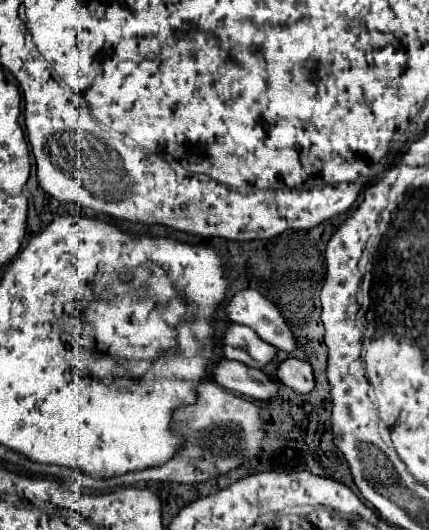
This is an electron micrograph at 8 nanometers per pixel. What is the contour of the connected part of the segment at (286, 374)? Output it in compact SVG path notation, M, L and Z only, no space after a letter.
M287 358L287 360L279 362L277 368L273 370L273 374L269 374L269 376L273 380L277 380L279 384L295 390L297 394L307 394L315 386L311 364L305 360L297 360L297 358Z

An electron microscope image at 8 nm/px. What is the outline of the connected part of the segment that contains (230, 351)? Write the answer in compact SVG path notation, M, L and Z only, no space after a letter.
M229 324L223 336L221 352L229 360L239 360L251 368L265 368L277 358L277 350L265 344L251 328Z

